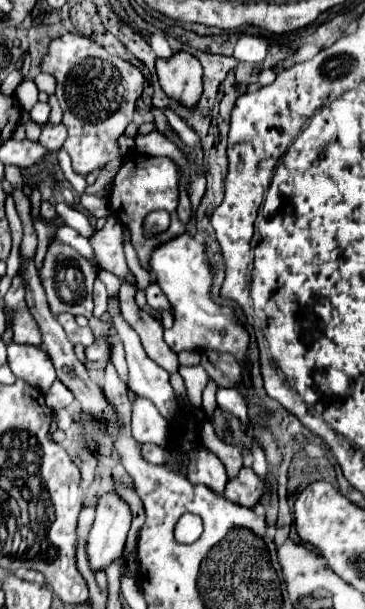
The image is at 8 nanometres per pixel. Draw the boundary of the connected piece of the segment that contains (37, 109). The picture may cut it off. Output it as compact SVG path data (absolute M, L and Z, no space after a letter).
M37 103L37 105L31 109L31 117L33 117L33 121L37 121L39 125L43 125L43 121L47 121L47 117L49 117L49 105L47 105L47 103Z

